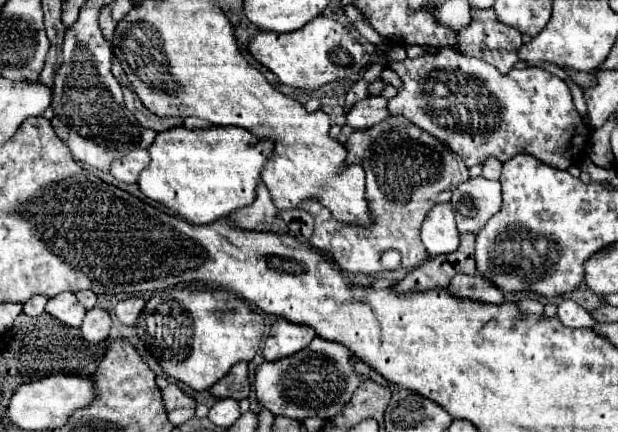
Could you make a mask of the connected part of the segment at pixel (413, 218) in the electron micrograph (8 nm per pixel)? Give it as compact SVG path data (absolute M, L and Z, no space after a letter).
M390 117L370 129L354 131L344 147L348 151L348 163L358 163L366 171L366 201L372 221L370 225L342 223L318 201L306 199L298 209L314 217L310 245L322 251L322 255L334 261L344 273L382 273L380 257L390 249L402 255L400 267L420 265L428 257L420 241L420 225L434 205L450 201L452 191L470 177L468 167L452 149L404 117Z

